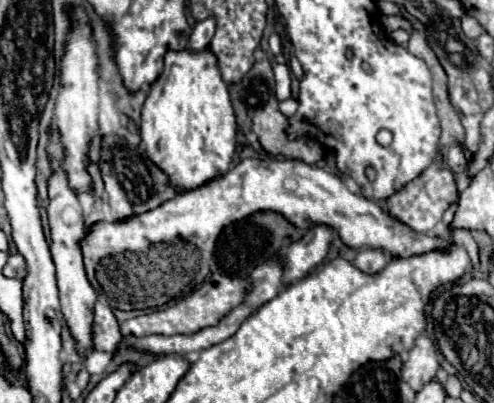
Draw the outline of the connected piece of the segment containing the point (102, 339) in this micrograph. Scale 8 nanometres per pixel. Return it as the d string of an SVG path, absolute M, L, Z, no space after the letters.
M96 302L94 324L92 324L94 348L102 352L116 352L116 348L120 346L120 340L122 340L122 334L112 310L106 308L106 304Z

